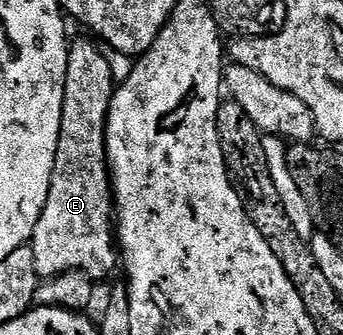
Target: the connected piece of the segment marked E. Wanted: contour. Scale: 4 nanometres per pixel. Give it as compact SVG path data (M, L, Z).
M72 40L67 50L57 159L53 163L49 199L45 199L45 207L29 242L35 270L41 279L76 271L92 279L107 279L115 265L117 269L112 177L108 172L106 151L107 116L117 82L108 54L102 53L94 45L96 42L91 41Z

